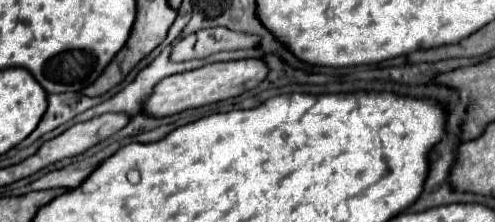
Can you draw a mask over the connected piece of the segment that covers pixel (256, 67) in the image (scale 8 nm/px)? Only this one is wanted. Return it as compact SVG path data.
M261 58L215 62L215 64L207 64L199 70L173 74L173 76L163 78L161 84L155 86L153 94L149 96L149 100L145 104L145 112L155 116L155 118L161 118L161 116L171 116L171 114L183 112L187 108L199 108L205 104L221 102L221 100L239 96L239 94L255 88L257 84L261 84L267 78L267 74L269 74L269 68Z

